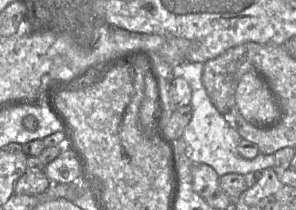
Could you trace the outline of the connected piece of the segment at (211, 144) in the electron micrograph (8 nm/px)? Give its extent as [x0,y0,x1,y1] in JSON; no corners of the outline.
[172,62,274,176]

